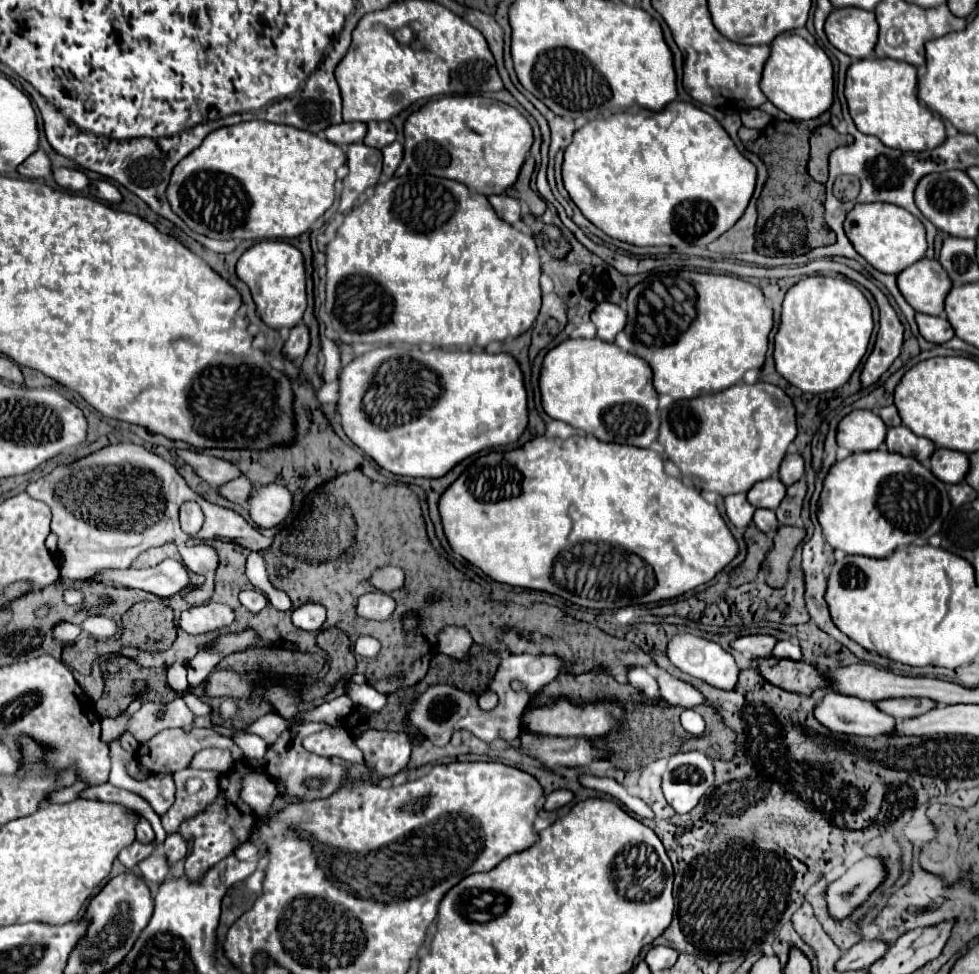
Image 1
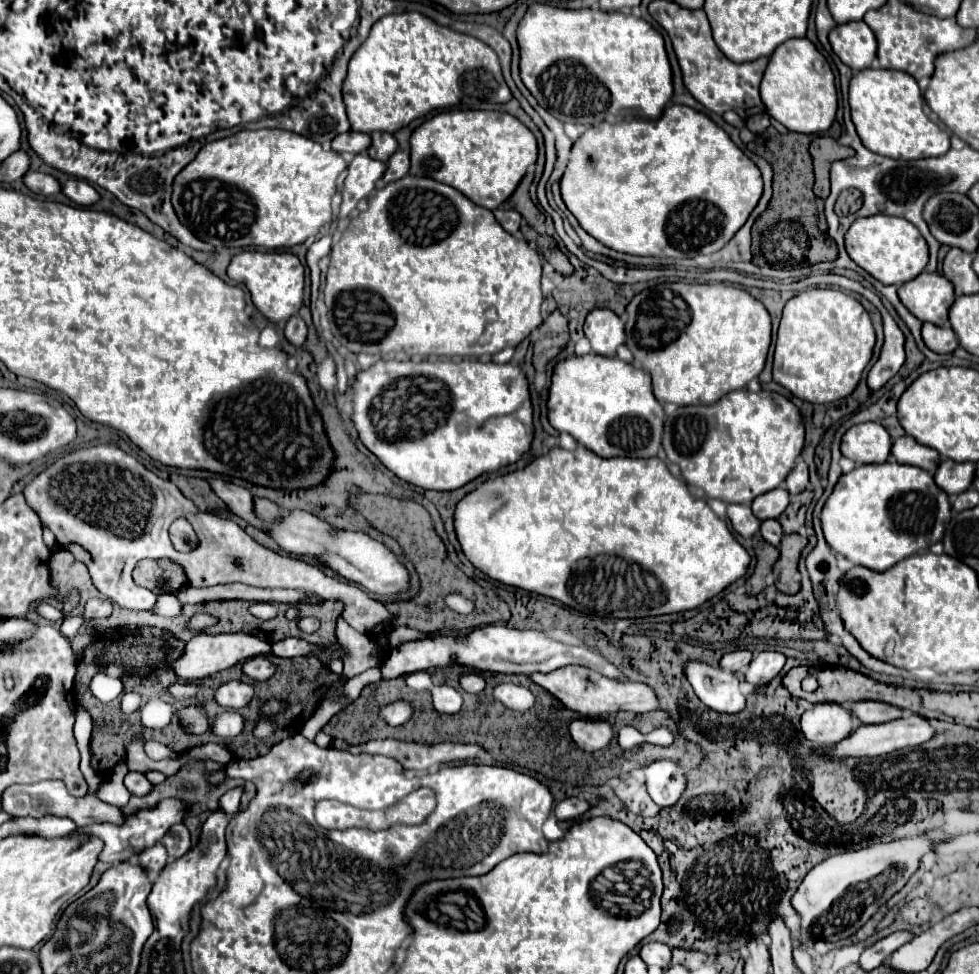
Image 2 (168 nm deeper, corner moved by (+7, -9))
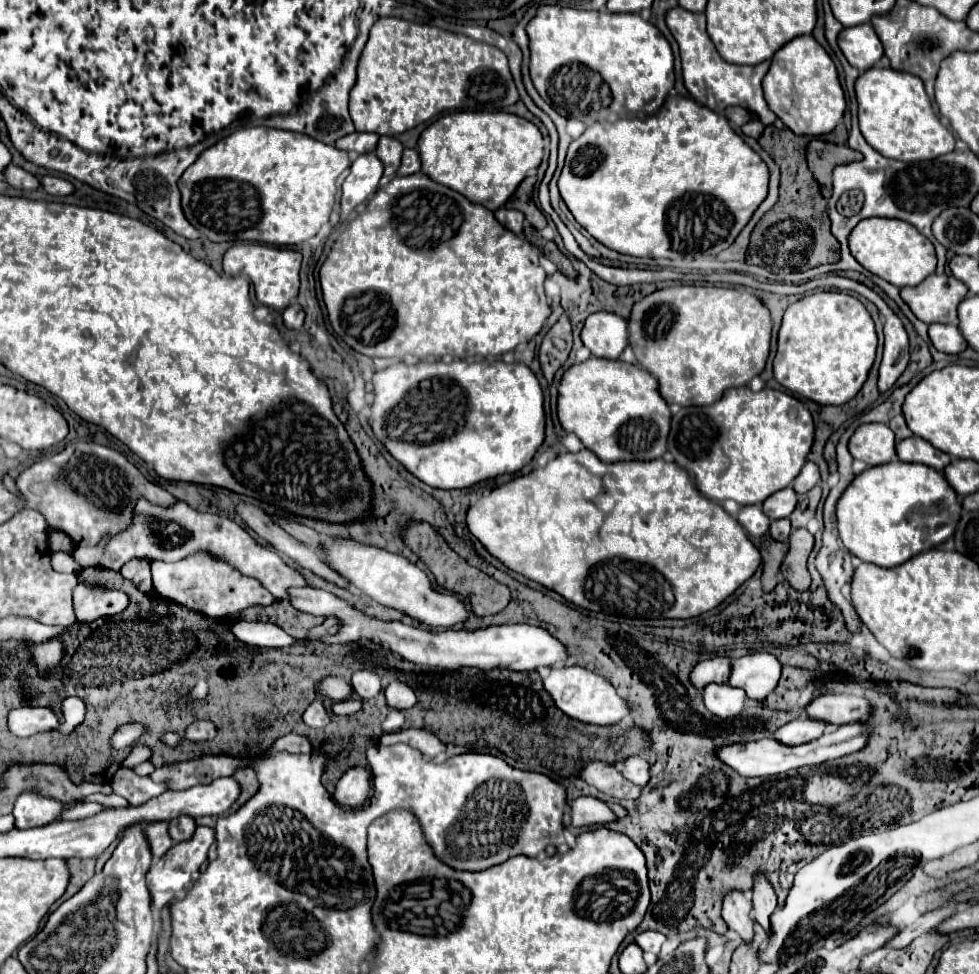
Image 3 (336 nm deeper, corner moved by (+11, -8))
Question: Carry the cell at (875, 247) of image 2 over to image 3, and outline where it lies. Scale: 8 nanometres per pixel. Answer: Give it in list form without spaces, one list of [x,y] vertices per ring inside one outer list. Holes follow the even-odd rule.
[[[865,218],[849,234],[853,258],[875,276],[891,282],[897,288],[915,286],[935,272],[937,256],[929,238],[917,232],[915,226],[897,218]]]

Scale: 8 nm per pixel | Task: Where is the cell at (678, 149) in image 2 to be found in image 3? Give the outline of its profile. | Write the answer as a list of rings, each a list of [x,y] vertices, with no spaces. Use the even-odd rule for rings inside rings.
[[[669,96],[665,104],[657,110],[657,114],[647,116],[643,120],[633,118],[633,120],[617,120],[617,122],[595,122],[589,126],[577,140],[571,142],[565,158],[565,166],[559,176],[559,192],[563,202],[567,204],[569,212],[575,216],[575,220],[603,246],[617,250],[621,254],[629,256],[647,256],[647,258],[671,258],[671,260],[689,260],[697,254],[709,254],[715,256],[727,246],[733,244],[735,236],[743,230],[743,226],[749,222],[757,206],[765,200],[767,196],[767,182],[769,182],[769,170],[765,162],[759,158],[757,152],[753,152],[741,136],[737,136],[725,116],[719,116],[717,112],[711,112],[707,106],[683,98],[683,96]]]

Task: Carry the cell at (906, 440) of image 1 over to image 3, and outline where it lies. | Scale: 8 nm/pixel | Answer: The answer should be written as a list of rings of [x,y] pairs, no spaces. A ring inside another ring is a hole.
[[[911,436],[897,442],[897,458],[901,462],[917,462],[917,464],[931,466],[937,472],[943,472],[943,468],[951,462],[949,454],[943,454],[941,450],[933,448],[927,440],[919,436]]]

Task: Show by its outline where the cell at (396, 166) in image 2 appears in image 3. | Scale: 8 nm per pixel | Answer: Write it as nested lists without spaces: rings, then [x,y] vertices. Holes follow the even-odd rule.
[[[403,150],[403,158],[401,158],[401,166],[397,170],[397,176],[407,176],[407,174],[415,174],[421,170],[421,160],[419,160],[419,152],[417,150]]]

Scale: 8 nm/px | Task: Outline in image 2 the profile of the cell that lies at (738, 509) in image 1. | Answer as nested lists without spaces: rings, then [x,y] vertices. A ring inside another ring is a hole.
[[[729,505],[729,521],[733,529],[743,537],[753,537],[761,525],[749,505]]]

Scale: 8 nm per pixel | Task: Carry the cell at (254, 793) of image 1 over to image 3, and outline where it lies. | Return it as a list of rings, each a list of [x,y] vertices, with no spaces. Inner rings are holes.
[[[137,744],[137,746],[133,746],[133,750],[129,752],[129,756],[125,758],[123,764],[127,768],[135,768],[137,764],[141,764],[141,762],[145,762],[149,758],[151,758],[151,750],[147,746],[143,746],[143,744]]]

